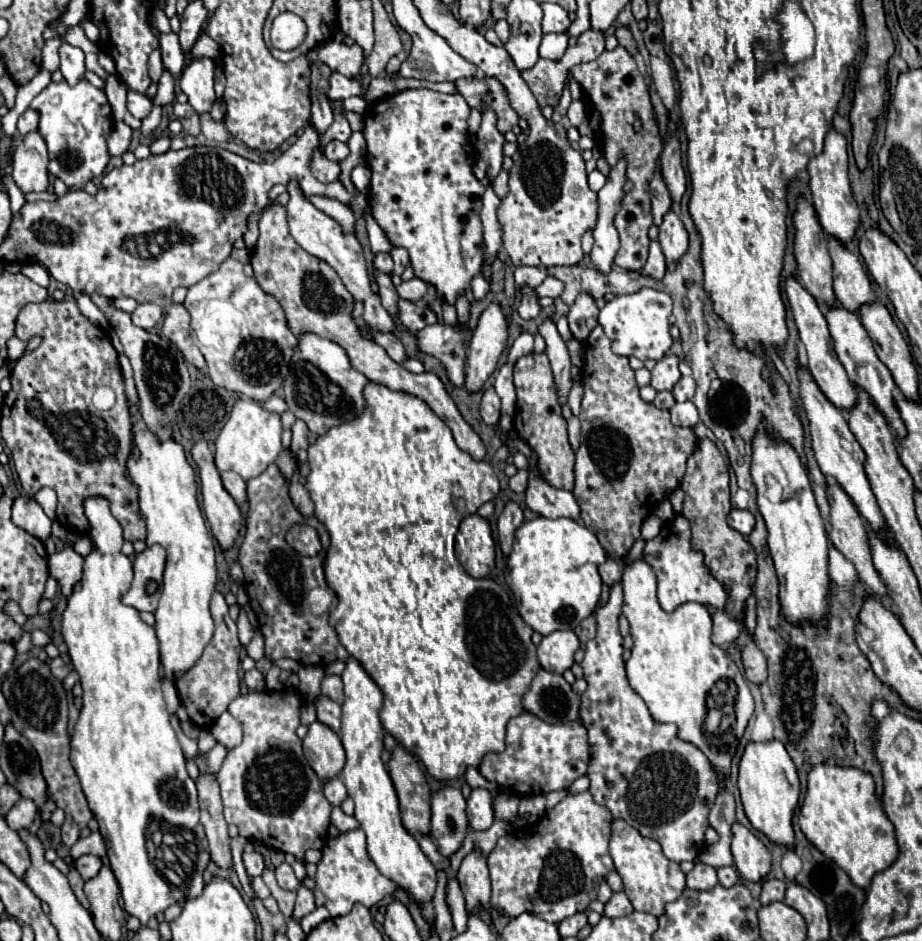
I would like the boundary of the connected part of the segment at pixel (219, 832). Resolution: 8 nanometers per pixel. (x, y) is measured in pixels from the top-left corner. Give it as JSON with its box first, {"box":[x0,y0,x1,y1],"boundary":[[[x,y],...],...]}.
{"box":[197,776,233,868],"boundary":[[[199,776],[197,790],[201,806],[201,824],[209,840],[211,860],[219,868],[233,868],[231,836],[227,832],[227,822],[223,818],[223,804],[215,776]]]}

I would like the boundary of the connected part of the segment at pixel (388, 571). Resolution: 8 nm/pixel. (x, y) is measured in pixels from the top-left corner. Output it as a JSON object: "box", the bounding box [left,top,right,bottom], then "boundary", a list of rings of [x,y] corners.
{"box":[307,382,539,780],"boundary":[[[369,382],[363,388],[365,396],[365,408],[363,414],[351,422],[339,424],[329,428],[323,436],[317,436],[313,444],[307,448],[307,462],[309,462],[309,474],[307,474],[307,492],[315,504],[315,516],[321,524],[325,524],[331,546],[325,556],[325,582],[329,588],[337,594],[337,608],[331,612],[329,623],[339,636],[339,642],[345,646],[345,650],[351,654],[351,658],[359,660],[359,664],[365,668],[365,672],[373,678],[373,682],[383,692],[383,708],[381,708],[381,722],[385,730],[395,736],[397,742],[401,742],[407,750],[417,754],[431,776],[437,780],[453,780],[465,774],[467,766],[479,766],[479,760],[487,752],[503,752],[505,748],[505,726],[511,718],[519,716],[523,712],[523,694],[529,690],[531,680],[535,678],[539,670],[535,644],[531,642],[533,630],[525,624],[525,620],[519,616],[517,608],[511,604],[511,598],[503,586],[499,586],[491,578],[471,578],[459,560],[455,558],[453,542],[455,534],[459,530],[459,524],[465,516],[475,514],[477,508],[489,500],[493,500],[499,492],[499,480],[493,472],[493,466],[485,460],[477,462],[471,458],[471,454],[463,452],[449,430],[449,426],[417,396],[389,390],[383,384]]]}

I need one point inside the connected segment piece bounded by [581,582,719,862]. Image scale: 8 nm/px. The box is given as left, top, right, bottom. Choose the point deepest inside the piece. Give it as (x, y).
(641, 771)

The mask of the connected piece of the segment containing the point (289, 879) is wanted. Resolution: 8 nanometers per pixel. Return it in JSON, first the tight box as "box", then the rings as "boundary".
{"box":[275,862,301,892],"boundary":[[[283,862],[281,866],[275,868],[275,876],[277,876],[277,882],[283,890],[293,890],[295,892],[301,886],[301,882],[293,874],[293,868],[287,862]]]}

